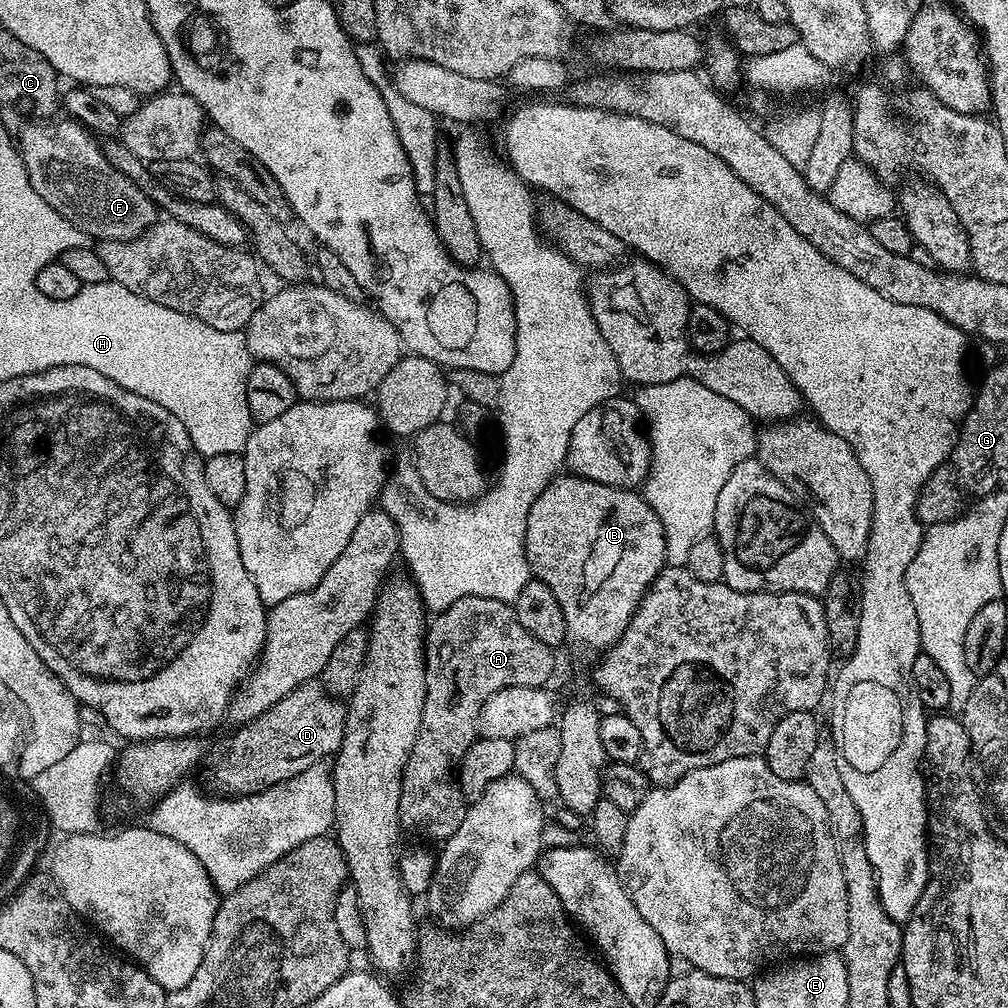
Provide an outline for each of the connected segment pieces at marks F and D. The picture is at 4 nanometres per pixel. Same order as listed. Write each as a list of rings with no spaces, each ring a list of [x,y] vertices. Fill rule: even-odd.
[[[71,118],[37,120],[19,129],[18,147],[30,186],[93,241],[132,240],[158,219],[158,207],[106,160],[101,141]]]
[[[309,682],[290,690],[286,698],[274,702],[270,710],[263,712],[250,723],[237,727],[236,737],[228,744],[228,753],[220,760],[216,768],[216,784],[221,793],[229,797],[248,796],[252,792],[261,792],[275,784],[286,782],[302,770],[308,769],[329,758],[335,757],[342,746],[342,734],[346,730],[346,708],[337,697],[332,696],[319,682]]]

